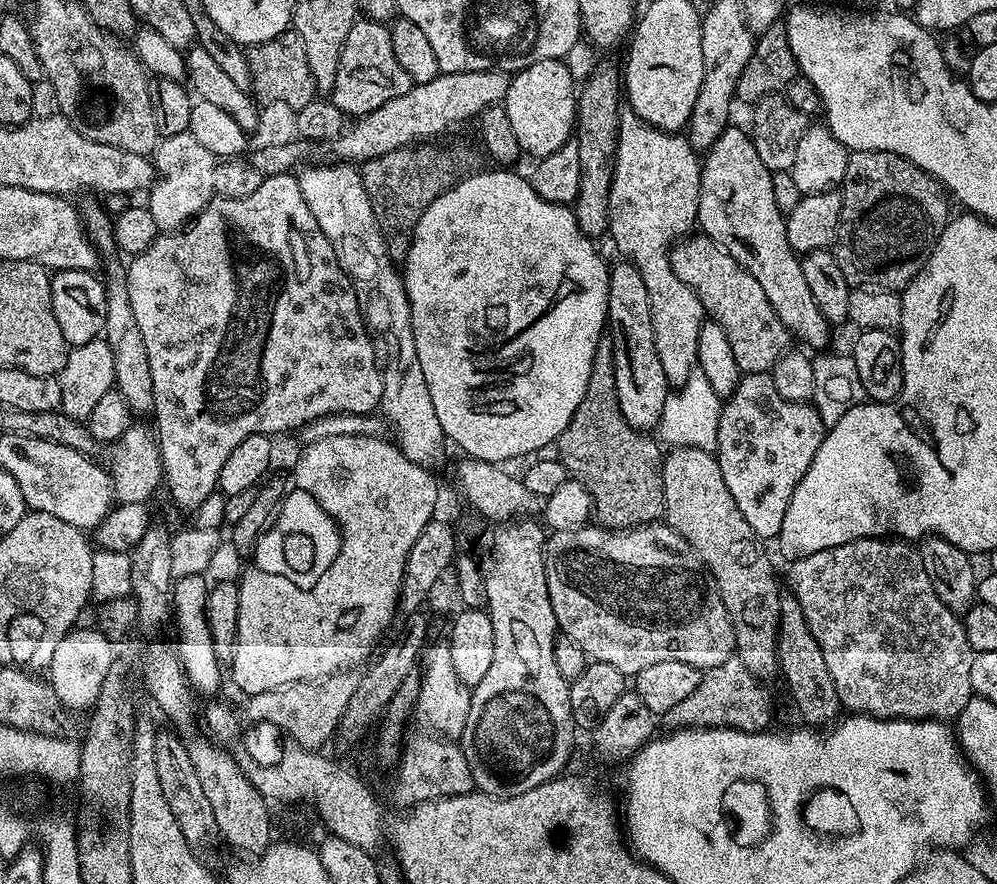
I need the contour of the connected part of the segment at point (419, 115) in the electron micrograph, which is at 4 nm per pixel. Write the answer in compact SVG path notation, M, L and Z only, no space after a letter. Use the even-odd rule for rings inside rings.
M501 69L463 71L460 74L440 73L430 82L415 84L406 94L392 98L385 105L359 117L343 135L331 143L335 159L342 162L363 162L396 149L409 147L422 136L446 131L470 116L477 117L488 107L495 107L509 90L511 77Z

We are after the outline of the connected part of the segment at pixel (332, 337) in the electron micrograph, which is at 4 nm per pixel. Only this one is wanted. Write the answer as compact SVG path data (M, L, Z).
M283 172L277 176L265 176L262 186L258 186L258 190L254 190L254 194L248 195L247 198L216 196L197 214L196 219L191 224L179 232L157 235L156 241L150 246L150 250L131 257L129 264L132 265L127 265L126 275L128 277L130 310L134 310L134 322L138 322L138 330L142 330L142 342L146 342L146 358L150 362L150 378L152 379L152 393L154 394L154 417L156 416L154 432L158 437L160 457L164 462L163 483L166 485L166 492L168 488L169 494L172 495L173 502L187 514L194 513L197 508L202 506L202 502L206 502L206 498L210 498L212 492L217 491L218 474L222 474L222 465L226 463L226 457L234 451L234 446L238 446L238 442L242 442L242 438L250 438L250 434L272 436L277 434L276 432L288 432L291 428L299 430L305 424L309 424L310 421L323 416L333 416L343 412L346 414L372 414L379 409L380 399L382 398L382 378L380 377L377 349L374 347L374 341L368 329L364 327L364 319L360 313L354 290L349 285L348 277L338 266L338 262L334 258L334 250L330 246L326 234L322 234L322 226L318 226L318 222L314 222L314 214L310 214L310 206L306 206L306 198L302 198L302 190L298 186L295 175Z

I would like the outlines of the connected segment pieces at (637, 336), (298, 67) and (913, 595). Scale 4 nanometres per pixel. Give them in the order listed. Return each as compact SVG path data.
M613 263L608 274L607 319L610 335L614 338L614 382L618 390L618 406L632 428L652 430L662 418L670 385L654 346L652 307L650 294L646 294L646 282L635 266L619 263Z
M289 30L247 49L252 92L264 104L282 102L294 109L306 106L317 99L314 74L310 74L310 61L306 58L306 45L295 30Z
M865 538L846 542L842 546L827 548L821 552L810 554L801 560L791 561L788 572L788 584L791 595L798 598L798 606L802 606L802 614L806 614L806 622L810 626L810 634L822 646L822 658L826 658L826 670L830 670L830 678L834 678L834 686L838 690L841 705L849 713L861 716L876 716L880 720L938 720L955 721L960 711L970 702L974 695L970 682L970 666L973 651L966 638L963 619L950 611L946 602L934 594L934 586L930 586L930 574L926 574L926 566L922 566L919 551L911 543L899 538Z

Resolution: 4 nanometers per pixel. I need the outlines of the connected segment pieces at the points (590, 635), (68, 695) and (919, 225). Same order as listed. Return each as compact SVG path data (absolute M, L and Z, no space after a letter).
M657 522L654 524L641 524L638 528L629 528L627 530L609 530L603 526L585 526L582 528L575 528L574 530L562 530L561 532L552 532L551 535L545 539L544 542L544 565L546 566L546 586L548 587L548 597L550 598L550 606L556 615L556 627L561 633L570 638L574 638L574 642L578 642L578 646L582 646L582 650L592 660L598 662L610 662L610 666L618 666L618 670L622 670L625 674L635 674L646 670L646 666L654 666L657 662L690 662L690 666L707 670L714 666L722 666L722 662L733 659L736 650L736 639L734 638L734 630L730 622L730 614L726 610L726 606L722 602L722 594L718 590L716 580L709 574L708 569L705 568L704 563L700 561L700 557L687 546L679 546L680 548L671 548L668 544L680 544L682 537L674 531L667 522Z
M78 626L65 634L46 668L46 672L49 672L47 673L49 684L61 707L67 711L91 709L96 703L98 694L101 693L101 686L110 672L110 666L116 659L115 645L100 629L92 628Z
M849 151L848 165L842 185L842 214L836 231L834 251L838 267L850 286L869 284L903 290L924 269L928 255L934 250L936 238L950 219L949 197L944 185L893 152Z

